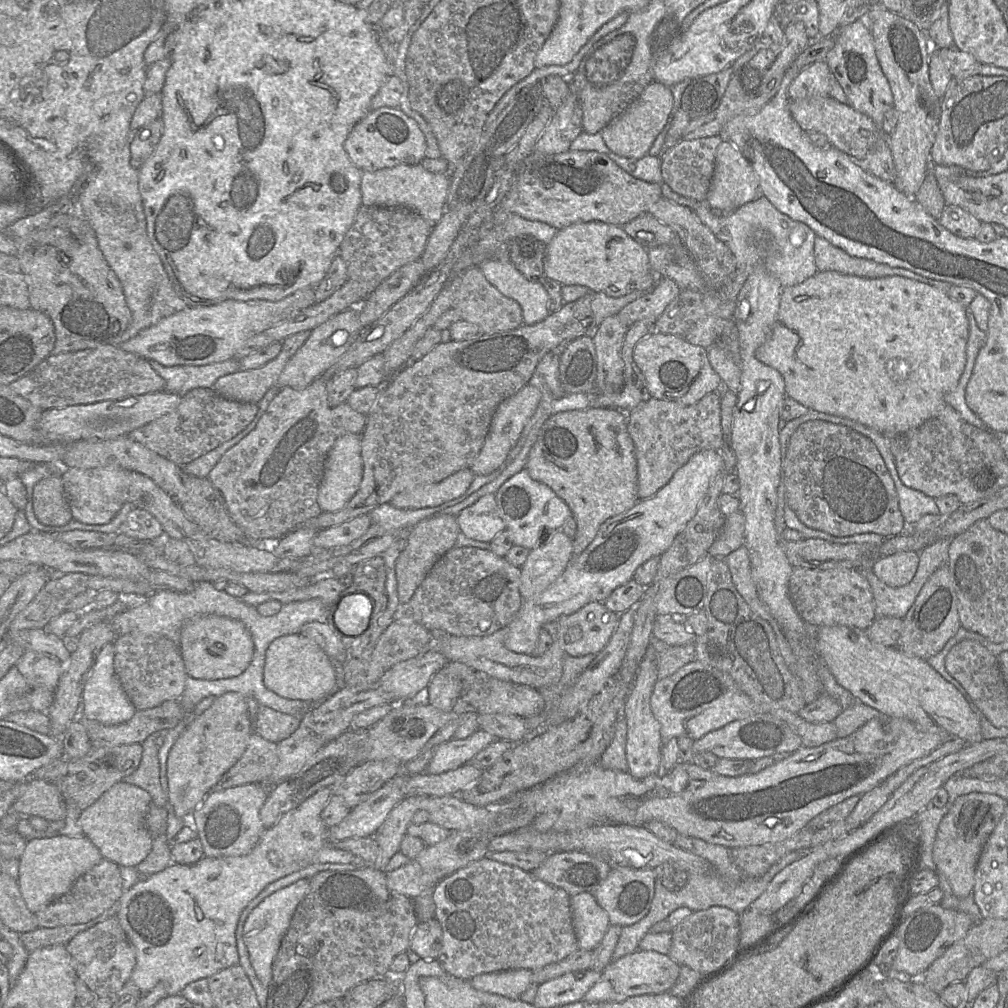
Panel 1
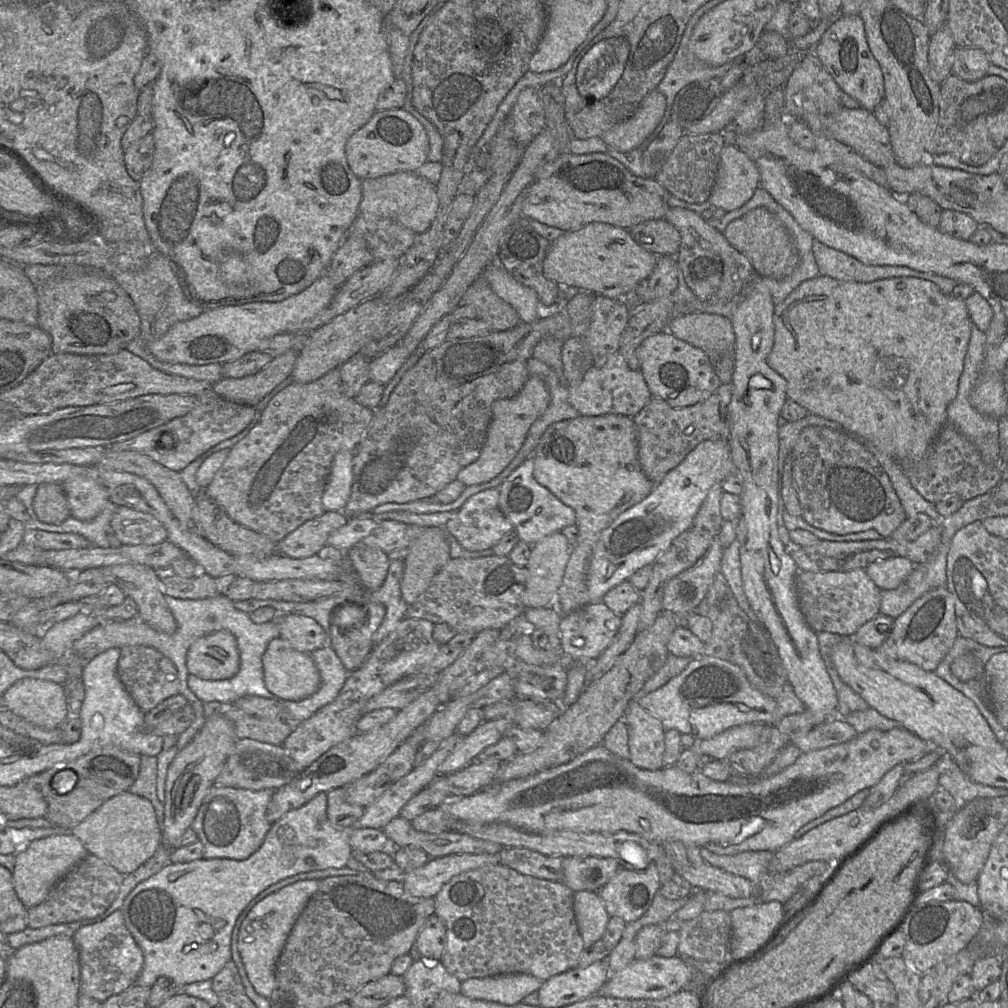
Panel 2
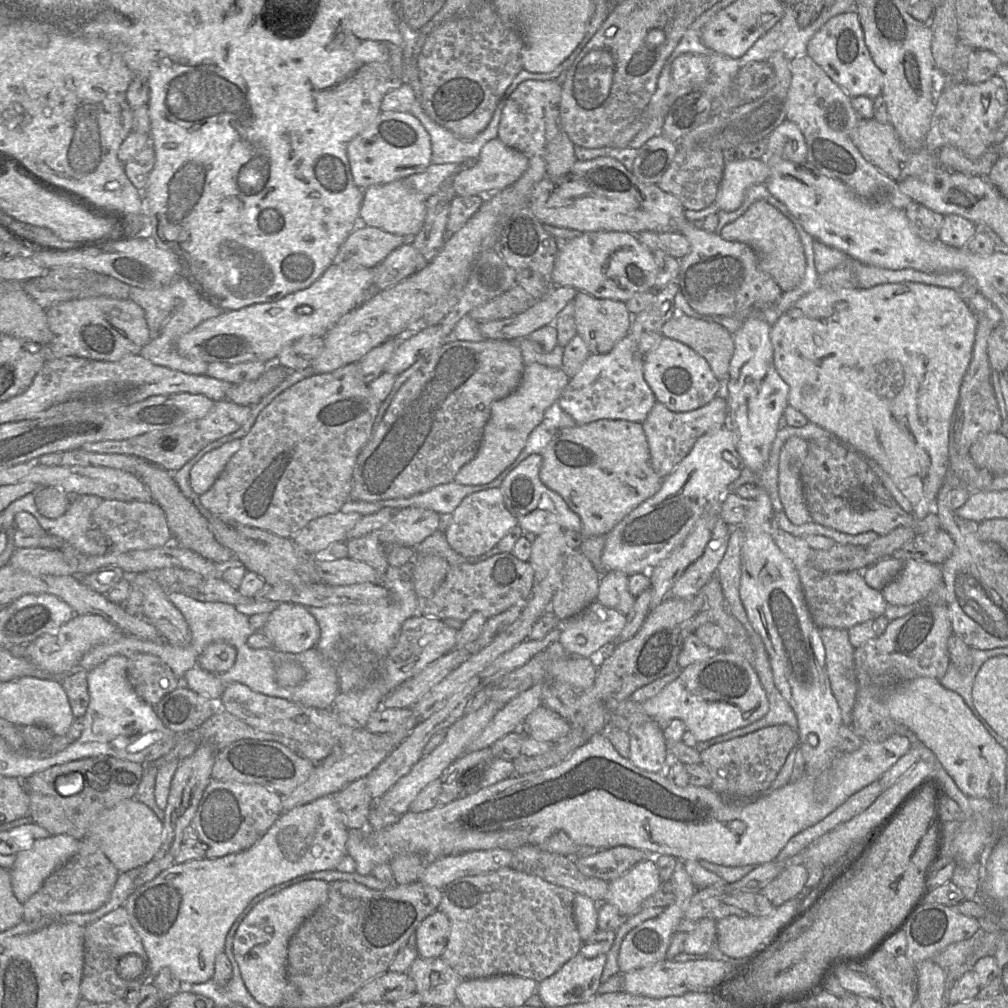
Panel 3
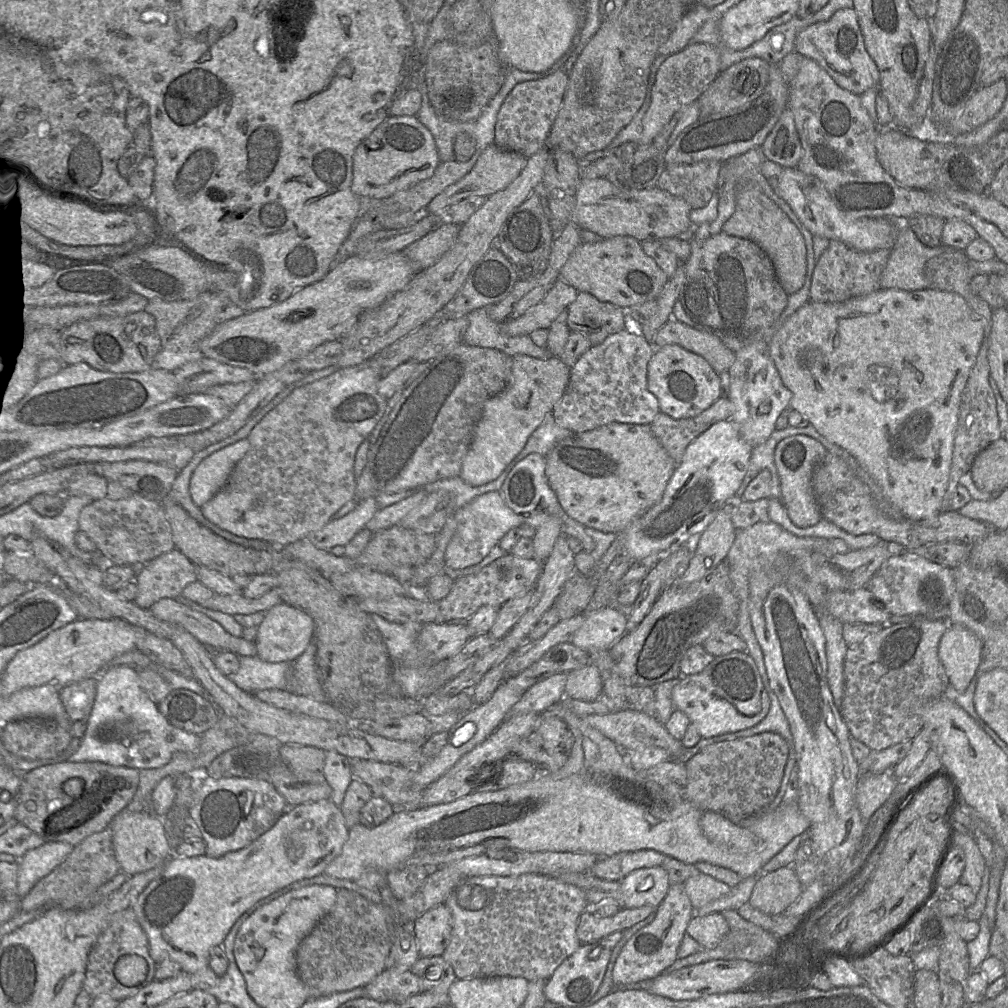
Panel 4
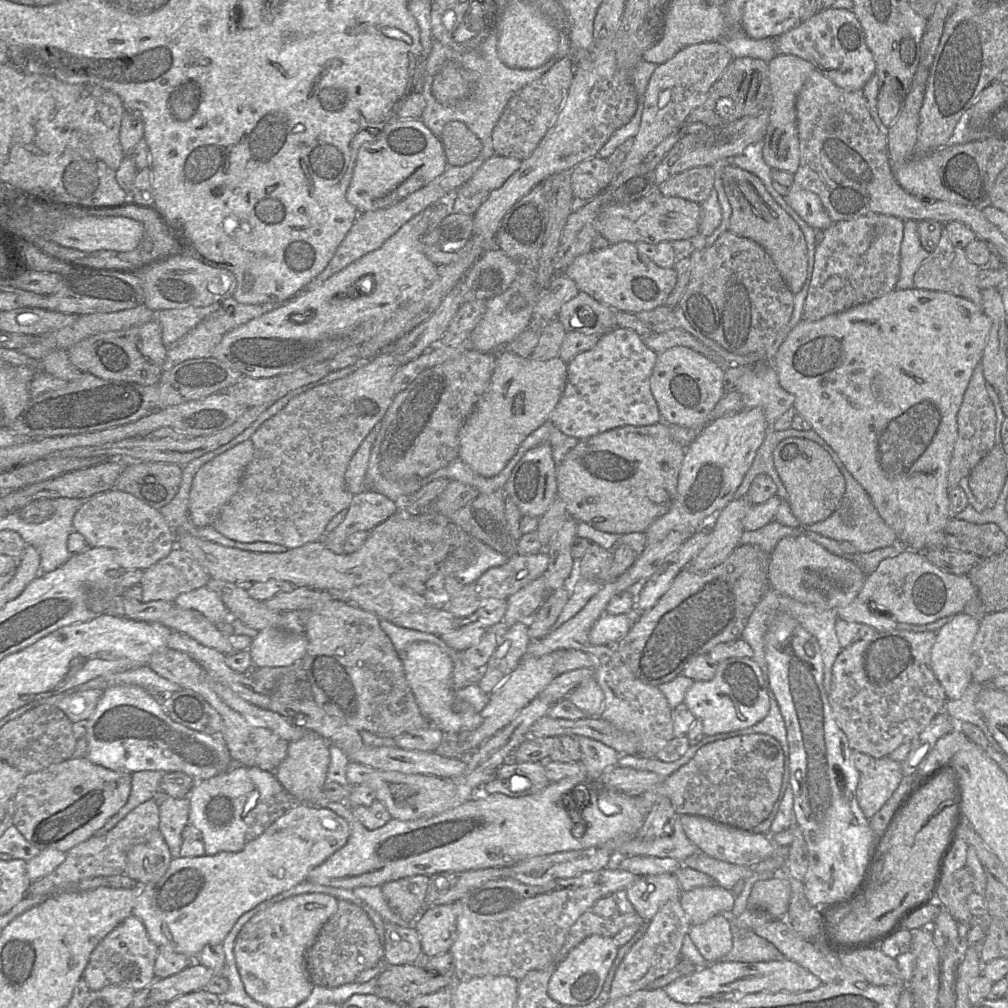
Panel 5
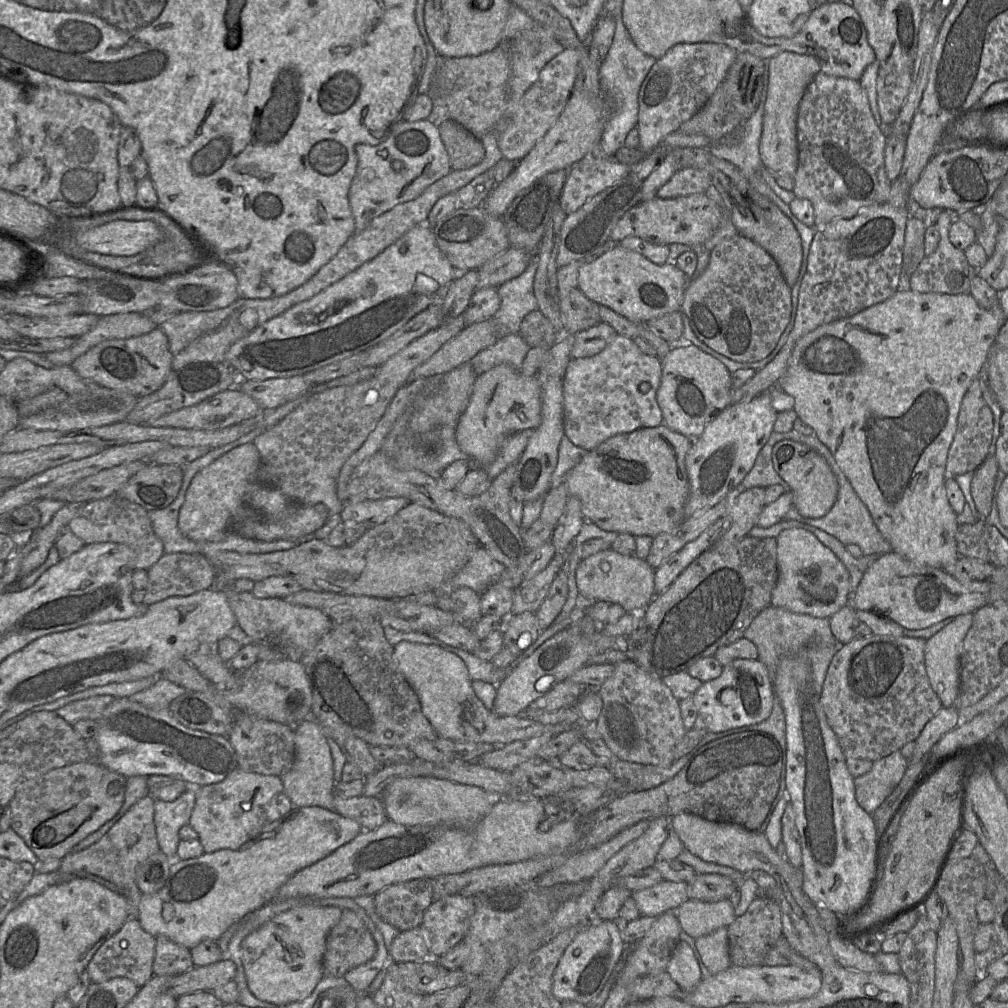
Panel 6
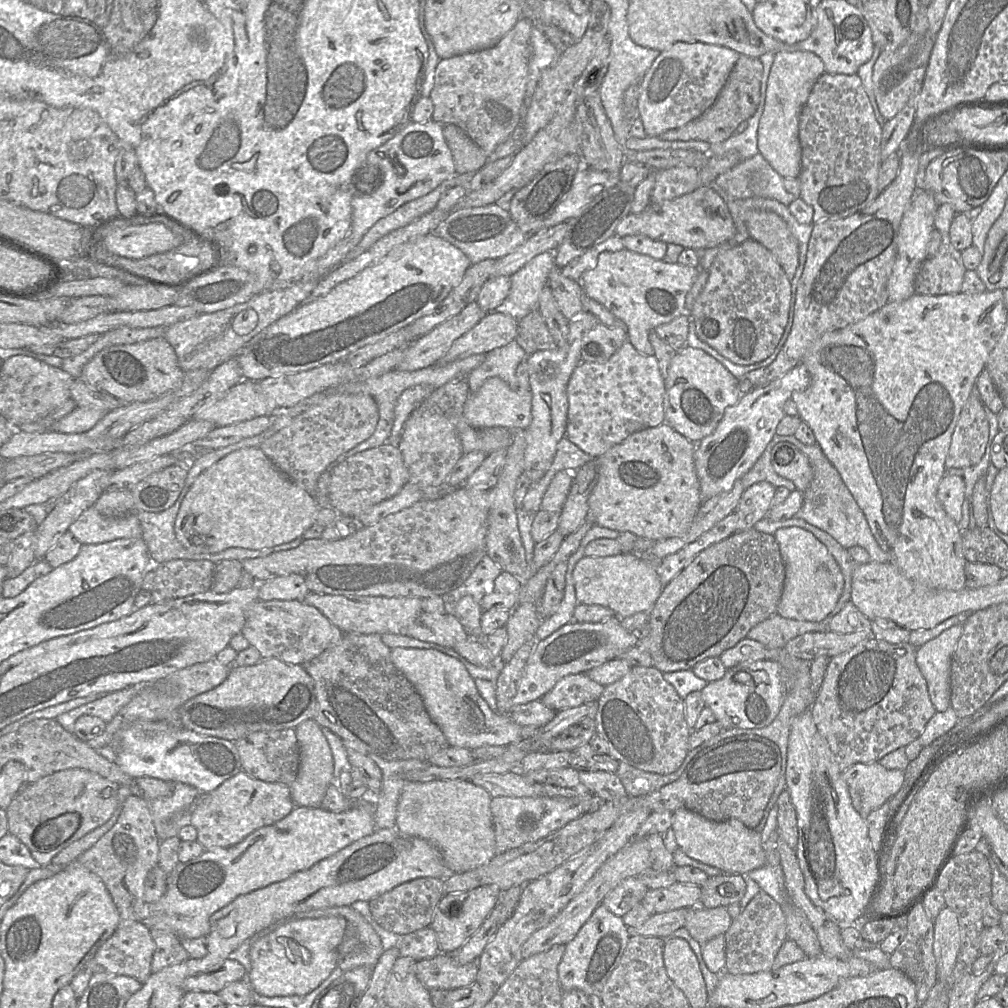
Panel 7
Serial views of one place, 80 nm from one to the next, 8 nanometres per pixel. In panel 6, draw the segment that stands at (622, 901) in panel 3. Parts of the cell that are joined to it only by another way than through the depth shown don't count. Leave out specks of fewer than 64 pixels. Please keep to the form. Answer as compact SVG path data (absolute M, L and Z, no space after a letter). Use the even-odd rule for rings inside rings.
M662 880L652 887L631 891L642 916L658 917L659 915L676 910L686 902L689 884Z

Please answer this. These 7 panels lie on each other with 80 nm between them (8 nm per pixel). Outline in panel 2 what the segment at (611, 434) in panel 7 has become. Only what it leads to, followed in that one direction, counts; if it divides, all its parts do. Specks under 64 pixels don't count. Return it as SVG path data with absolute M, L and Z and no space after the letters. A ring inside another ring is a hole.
M620 351L614 353L602 367L593 365L581 383L569 387L569 401L582 416L617 414L634 417L652 399L652 394L640 370L632 370Z

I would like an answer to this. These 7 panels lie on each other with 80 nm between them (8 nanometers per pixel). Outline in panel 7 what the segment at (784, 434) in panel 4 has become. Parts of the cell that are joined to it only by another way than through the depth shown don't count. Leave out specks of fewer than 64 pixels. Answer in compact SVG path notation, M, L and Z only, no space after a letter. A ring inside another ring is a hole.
M774 434L755 464L741 478L742 485L745 489L754 483L761 481L769 482L774 487L784 486L790 491L796 489L794 483L778 475L771 464L772 448L776 443L783 441L783 438L794 438L799 442L794 435L783 436Z

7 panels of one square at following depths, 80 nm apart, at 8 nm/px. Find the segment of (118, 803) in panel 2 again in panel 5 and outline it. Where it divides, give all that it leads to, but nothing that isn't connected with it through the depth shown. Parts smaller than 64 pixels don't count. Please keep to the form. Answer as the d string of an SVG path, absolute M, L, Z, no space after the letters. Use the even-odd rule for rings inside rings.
M159 829L153 830L145 842L133 846L128 852L125 875L140 887L156 882L164 876L172 858Z

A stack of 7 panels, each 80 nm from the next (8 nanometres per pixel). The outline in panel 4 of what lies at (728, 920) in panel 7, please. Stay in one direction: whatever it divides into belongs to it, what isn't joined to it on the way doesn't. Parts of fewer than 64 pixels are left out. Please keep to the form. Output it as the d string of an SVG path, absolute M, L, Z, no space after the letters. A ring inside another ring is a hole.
M702 872L687 879L684 888L694 910L726 895L731 890L727 884Z

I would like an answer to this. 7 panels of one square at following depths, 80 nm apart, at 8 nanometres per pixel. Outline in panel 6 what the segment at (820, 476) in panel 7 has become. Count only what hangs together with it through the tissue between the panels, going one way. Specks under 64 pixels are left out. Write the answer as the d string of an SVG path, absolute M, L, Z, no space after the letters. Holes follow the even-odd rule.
M799 440L799 443L805 444L808 447L820 453L830 465L833 473L838 481L838 494L835 503L829 512L820 518L803 517L795 508L791 506L786 513L785 519L796 520L809 524L815 528L823 530L837 538L844 546L854 544L859 546L864 555L883 555L892 551L889 542L882 536L877 526L875 525L867 507L858 497L849 480L846 478L842 470L839 468L833 455L826 445L817 443L807 443Z

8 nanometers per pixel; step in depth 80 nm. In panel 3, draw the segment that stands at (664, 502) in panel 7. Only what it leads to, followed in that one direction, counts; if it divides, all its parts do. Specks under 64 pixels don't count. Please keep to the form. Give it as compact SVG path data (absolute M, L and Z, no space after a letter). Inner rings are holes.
M601 419L557 430L542 456L540 479L558 493L582 522L582 536L606 536L633 509L653 497L661 488L661 478L651 466L647 438L641 423Z

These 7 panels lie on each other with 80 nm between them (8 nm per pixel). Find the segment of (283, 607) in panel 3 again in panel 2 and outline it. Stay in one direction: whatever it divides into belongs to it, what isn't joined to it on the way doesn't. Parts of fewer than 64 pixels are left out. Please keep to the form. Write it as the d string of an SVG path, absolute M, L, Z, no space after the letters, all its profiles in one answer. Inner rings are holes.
M297 613L282 615L278 617L278 629L279 637L300 652L331 647L330 635L311 617Z

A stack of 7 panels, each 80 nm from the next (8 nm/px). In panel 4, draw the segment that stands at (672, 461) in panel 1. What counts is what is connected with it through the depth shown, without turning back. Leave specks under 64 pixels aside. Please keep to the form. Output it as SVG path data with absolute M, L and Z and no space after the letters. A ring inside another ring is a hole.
M721 396L695 417L674 419L659 411L650 426L669 456L679 464L692 441L716 422L731 420L733 414L733 403L729 397Z

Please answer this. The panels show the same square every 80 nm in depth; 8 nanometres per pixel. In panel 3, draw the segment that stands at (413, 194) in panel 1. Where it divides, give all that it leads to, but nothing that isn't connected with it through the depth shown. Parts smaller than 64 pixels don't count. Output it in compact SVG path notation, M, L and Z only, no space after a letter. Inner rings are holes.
M404 179L376 184L363 190L359 223L380 228L401 236L414 236L423 226L426 217L426 197L410 187Z

